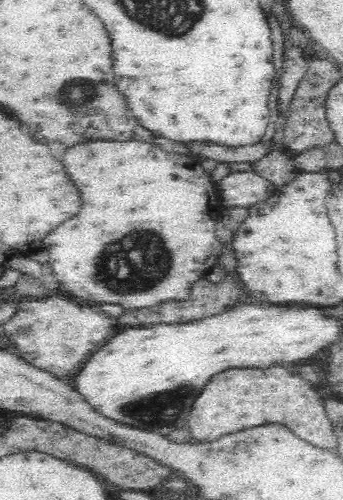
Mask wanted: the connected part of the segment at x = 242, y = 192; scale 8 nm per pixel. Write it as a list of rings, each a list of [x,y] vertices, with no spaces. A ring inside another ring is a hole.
[[[234,171],[217,183],[224,207],[247,207],[270,198],[277,186],[254,171]]]

